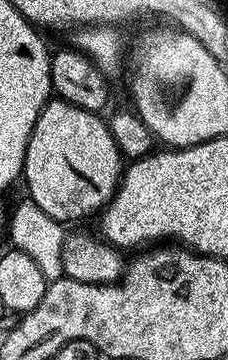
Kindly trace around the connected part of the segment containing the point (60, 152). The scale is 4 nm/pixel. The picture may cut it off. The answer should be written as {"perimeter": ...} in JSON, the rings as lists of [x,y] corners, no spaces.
{"perimeter":[[[52,97],[33,125],[21,179],[27,182],[29,199],[62,225],[71,225],[68,223],[94,211],[102,212],[119,187],[125,163],[111,136],[108,120],[103,117]]]}

